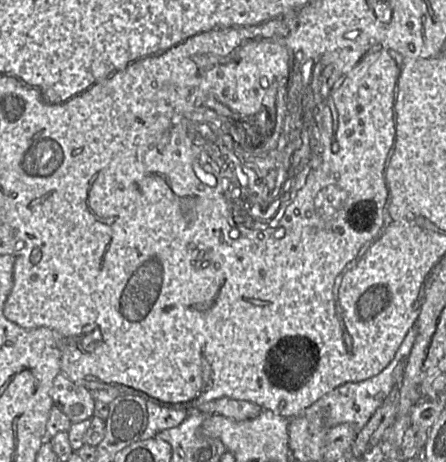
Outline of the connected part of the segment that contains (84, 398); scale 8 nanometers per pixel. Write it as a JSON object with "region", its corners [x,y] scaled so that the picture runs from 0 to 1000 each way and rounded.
{"region":[[[137,805],[123,816],[114,840],[119,879],[143,894],[159,916],[175,916],[211,900],[213,870],[204,848],[164,829]]]}

